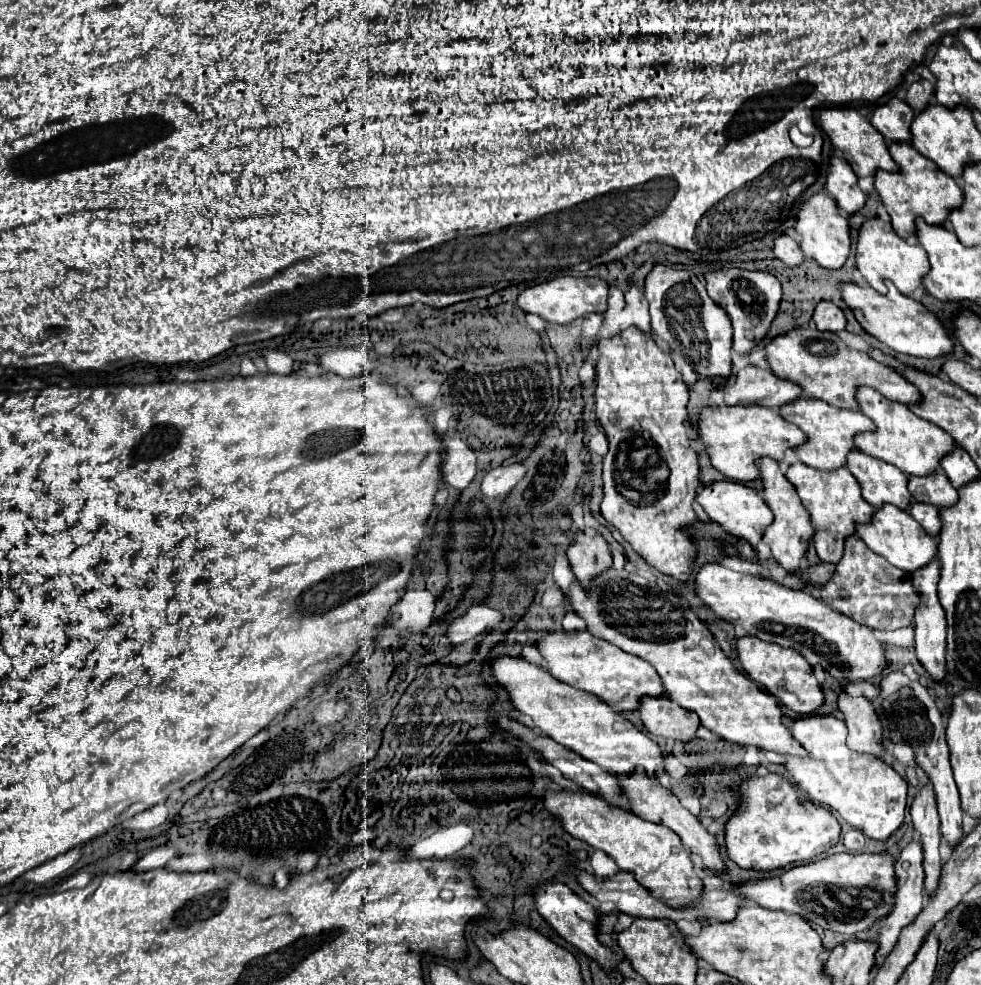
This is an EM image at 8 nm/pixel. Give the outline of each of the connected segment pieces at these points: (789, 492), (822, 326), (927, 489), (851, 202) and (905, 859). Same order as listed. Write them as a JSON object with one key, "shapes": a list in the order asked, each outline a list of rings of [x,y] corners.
{"shapes":[[[[762,458],[760,460],[760,474],[762,474],[762,484],[764,484],[764,500],[766,504],[770,506],[770,510],[774,512],[774,522],[770,524],[770,528],[764,532],[764,538],[762,542],[766,542],[772,550],[772,558],[790,574],[796,574],[800,572],[802,568],[802,560],[806,558],[806,552],[808,552],[808,546],[814,538],[814,526],[810,522],[810,516],[808,516],[808,510],[802,506],[798,494],[794,492],[794,486],[782,476],[778,464],[770,458]]],[[[820,302],[814,310],[812,320],[822,332],[840,332],[846,326],[846,316],[834,302]]],[[[942,472],[932,474],[928,478],[910,478],[908,490],[916,502],[932,504],[936,508],[950,508],[958,502],[956,488]]],[[[844,158],[830,160],[826,192],[834,196],[838,208],[844,210],[844,214],[848,216],[862,210],[868,200],[868,194],[862,192],[858,186],[858,176],[854,174],[852,166]]],[[[912,840],[898,856],[896,860],[896,876],[898,876],[898,892],[896,892],[896,906],[894,910],[882,920],[882,928],[878,930],[878,954],[876,954],[876,968],[884,962],[884,958],[890,954],[890,950],[894,948],[898,936],[900,936],[900,930],[904,926],[908,926],[916,916],[918,912],[922,910],[924,906],[924,866],[922,866],[922,844],[918,840]]]]}

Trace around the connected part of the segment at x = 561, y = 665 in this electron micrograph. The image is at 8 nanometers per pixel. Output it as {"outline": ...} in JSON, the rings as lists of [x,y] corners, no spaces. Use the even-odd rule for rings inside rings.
{"outline":[[[548,632],[536,648],[548,662],[550,674],[578,690],[596,694],[602,698],[610,708],[618,712],[634,712],[640,706],[642,696],[652,696],[660,698],[666,696],[666,688],[654,670],[654,666],[646,664],[642,658],[632,656],[618,646],[598,640],[590,636],[588,632],[576,632],[576,634],[566,634],[566,632]]]}

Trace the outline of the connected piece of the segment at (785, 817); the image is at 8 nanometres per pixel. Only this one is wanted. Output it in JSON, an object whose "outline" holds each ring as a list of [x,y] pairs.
{"outline":[[[780,774],[752,776],[740,788],[746,810],[736,812],[726,824],[728,856],[748,870],[772,872],[790,864],[802,864],[826,852],[840,840],[840,824],[832,812],[814,806]]]}

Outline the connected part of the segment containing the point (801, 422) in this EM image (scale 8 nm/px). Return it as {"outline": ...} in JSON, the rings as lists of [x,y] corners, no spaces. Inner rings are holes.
{"outline":[[[798,398],[798,402],[790,402],[778,410],[788,422],[796,424],[800,430],[808,434],[808,442],[804,446],[798,446],[794,454],[810,468],[816,470],[838,470],[846,466],[846,458],[852,450],[856,450],[854,438],[862,432],[874,432],[874,422],[864,416],[858,410],[838,410],[826,402],[816,402],[816,400],[806,400]]]}

